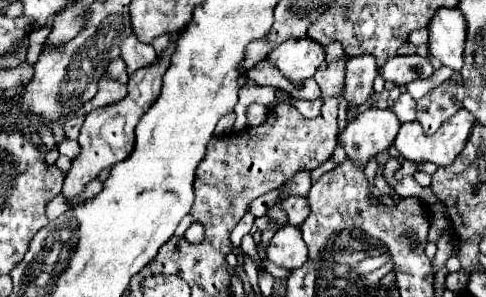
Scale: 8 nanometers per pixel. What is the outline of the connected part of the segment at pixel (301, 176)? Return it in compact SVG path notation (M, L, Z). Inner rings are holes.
M308 171L296 173L296 175L294 175L284 187L280 187L280 189L282 189L282 193L284 193L282 201L284 201L286 197L290 197L290 195L302 195L302 197L306 197L308 191L310 191L310 173L308 173Z

